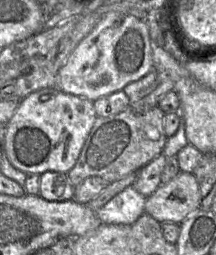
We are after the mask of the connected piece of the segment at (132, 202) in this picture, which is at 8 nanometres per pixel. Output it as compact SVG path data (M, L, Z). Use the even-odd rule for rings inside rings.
M129 186L100 208L96 215L104 224L133 225L145 213L146 197Z

